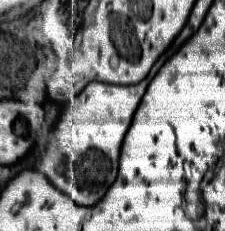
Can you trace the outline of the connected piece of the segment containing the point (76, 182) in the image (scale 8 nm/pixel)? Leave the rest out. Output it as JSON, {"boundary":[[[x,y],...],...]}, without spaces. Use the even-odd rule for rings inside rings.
{"boundary":[[[154,71],[138,85],[108,85],[92,81],[74,101],[68,103],[66,113],[62,113],[54,129],[54,139],[38,161],[36,169],[42,171],[48,181],[66,193],[76,205],[94,207],[116,181],[124,135],[152,77]]]}

